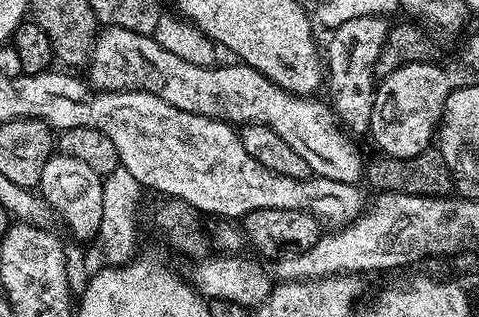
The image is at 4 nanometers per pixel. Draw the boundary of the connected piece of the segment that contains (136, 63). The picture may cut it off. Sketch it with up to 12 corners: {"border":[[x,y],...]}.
{"border":[[106,26],[99,91],[151,93],[230,125],[266,123],[314,176],[356,184],[361,151],[334,108],[242,61],[205,67]]}

